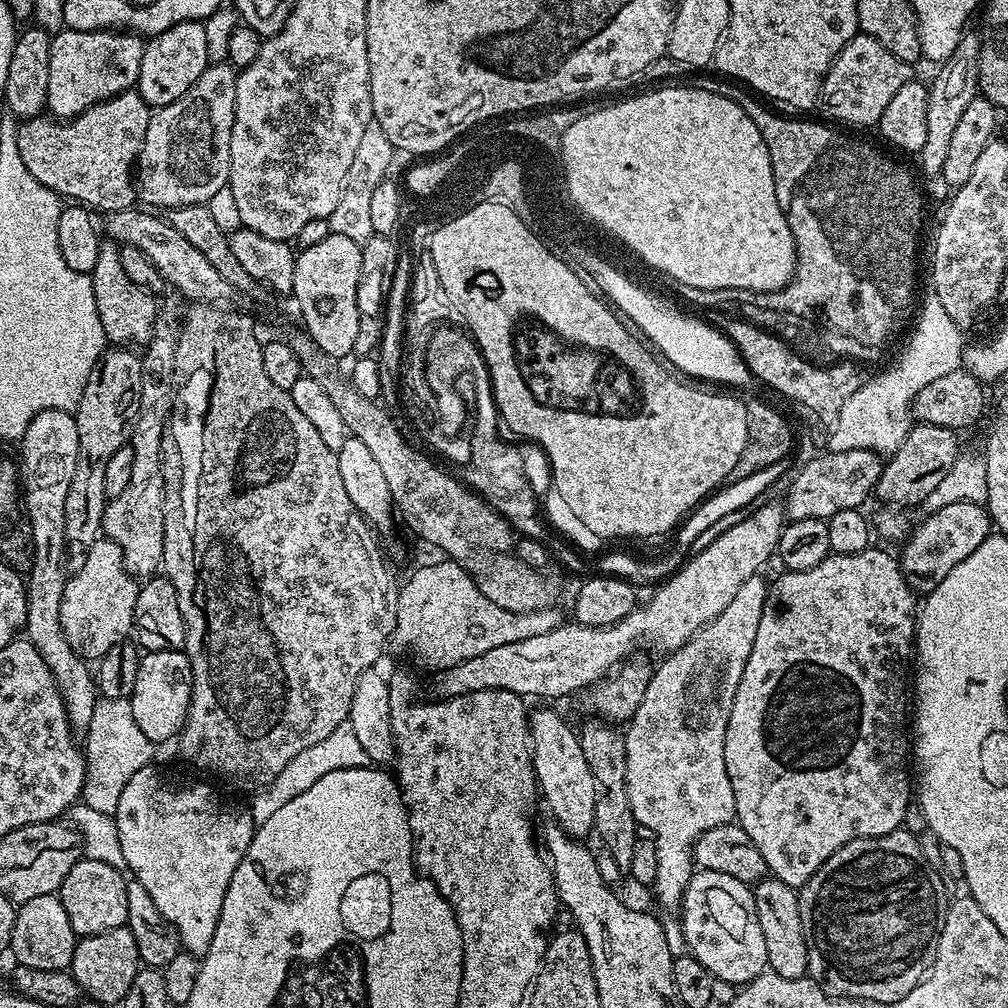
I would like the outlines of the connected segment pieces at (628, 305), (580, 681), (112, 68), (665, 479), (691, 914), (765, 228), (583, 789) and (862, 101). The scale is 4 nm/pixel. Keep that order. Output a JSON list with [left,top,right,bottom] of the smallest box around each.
[[598,271,754,390],[428,502,786,702],[47,28,145,118],[430,203,747,538],[678,871,768,985],[563,86,796,293],[528,706,596,838],[819,34,914,128]]

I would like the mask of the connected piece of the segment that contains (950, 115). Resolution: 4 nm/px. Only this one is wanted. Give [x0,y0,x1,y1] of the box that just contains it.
[918,31,980,176]

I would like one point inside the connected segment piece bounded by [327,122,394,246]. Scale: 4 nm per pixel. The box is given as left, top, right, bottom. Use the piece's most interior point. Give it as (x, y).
(373, 159)

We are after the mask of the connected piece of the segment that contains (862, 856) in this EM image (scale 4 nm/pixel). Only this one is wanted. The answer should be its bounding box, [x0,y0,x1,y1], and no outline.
[798,830,950,1002]

